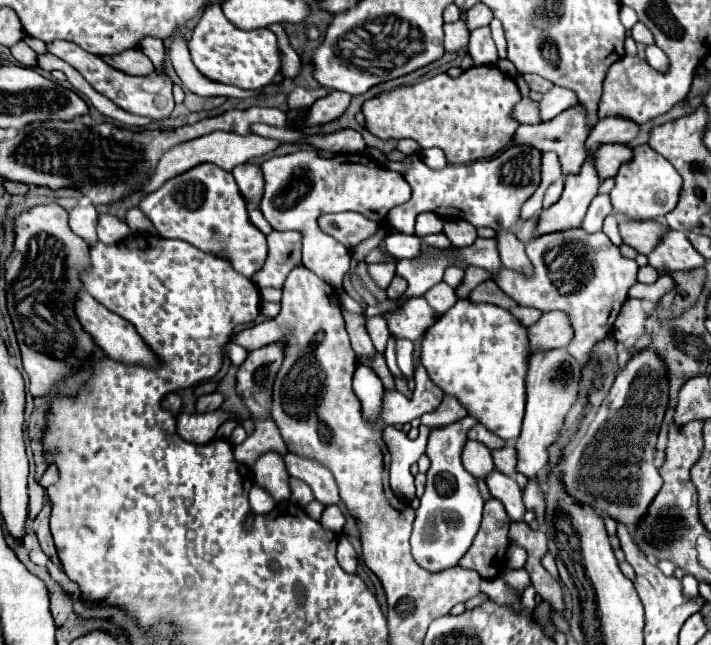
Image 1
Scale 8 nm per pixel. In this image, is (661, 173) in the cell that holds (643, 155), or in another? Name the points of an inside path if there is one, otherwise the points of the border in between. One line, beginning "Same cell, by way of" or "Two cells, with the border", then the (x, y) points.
Same cell, by way of (648, 168)

